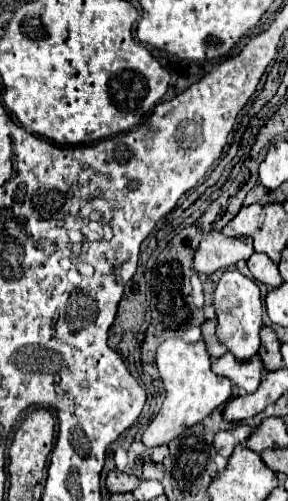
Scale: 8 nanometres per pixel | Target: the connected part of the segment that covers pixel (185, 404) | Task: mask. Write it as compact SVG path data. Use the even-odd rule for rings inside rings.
M170 338L162 342L158 346L156 366L158 366L158 372L166 388L166 400L160 412L156 414L156 418L150 422L150 426L142 434L142 442L148 448L162 446L170 442L172 438L178 438L186 428L192 428L194 424L208 418L212 410L226 404L232 396L232 382L212 372L210 356L206 352L204 342L186 344L180 338Z

